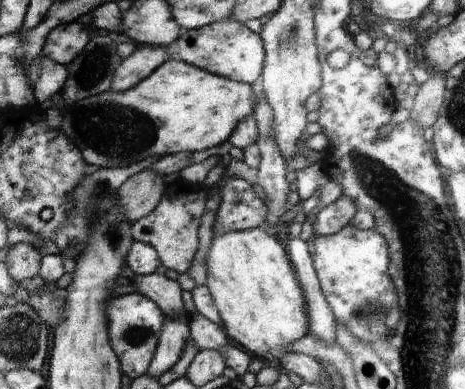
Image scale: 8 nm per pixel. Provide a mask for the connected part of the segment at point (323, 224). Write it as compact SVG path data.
M343 194L329 206L321 208L321 211L313 217L315 224L312 225L312 228L315 229L315 234L318 236L336 234L350 224L357 212L359 212L359 208L357 208L355 200L349 198L347 194Z

